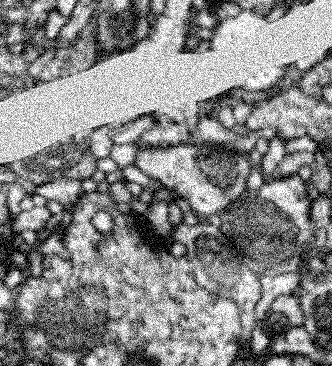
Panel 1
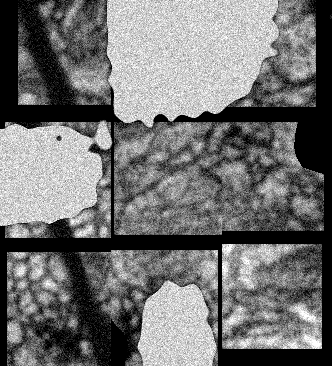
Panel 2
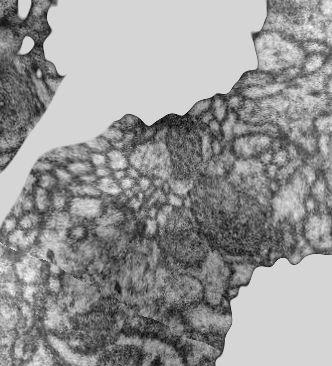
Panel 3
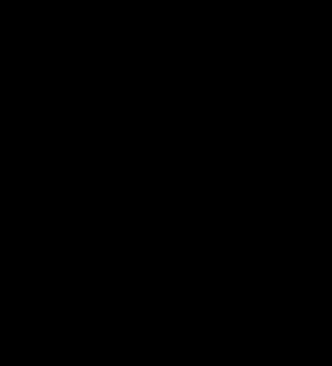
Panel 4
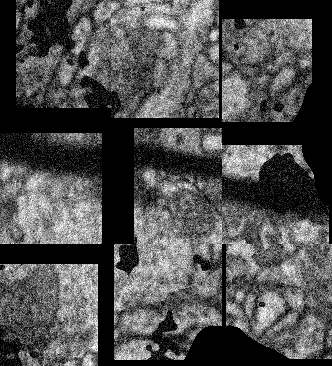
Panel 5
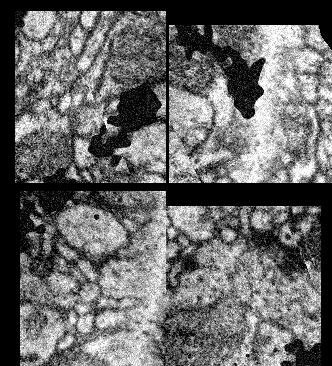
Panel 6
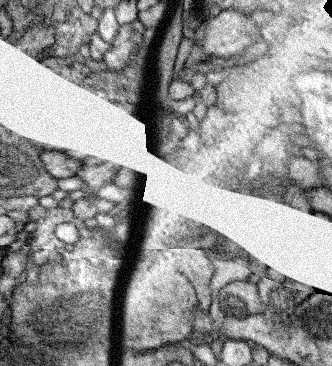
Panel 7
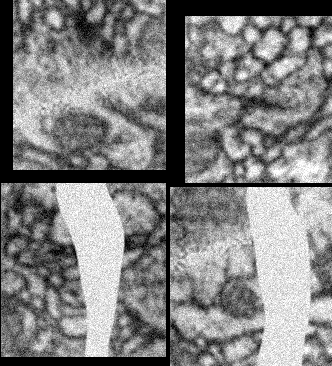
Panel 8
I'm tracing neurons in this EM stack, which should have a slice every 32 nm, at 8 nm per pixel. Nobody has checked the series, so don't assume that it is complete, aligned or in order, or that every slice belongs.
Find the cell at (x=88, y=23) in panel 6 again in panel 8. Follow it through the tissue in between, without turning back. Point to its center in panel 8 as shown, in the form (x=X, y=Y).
(x=273, y=40)

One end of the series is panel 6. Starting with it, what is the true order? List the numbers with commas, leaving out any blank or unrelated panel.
6, 5, 1, 7, 2, 3, 8

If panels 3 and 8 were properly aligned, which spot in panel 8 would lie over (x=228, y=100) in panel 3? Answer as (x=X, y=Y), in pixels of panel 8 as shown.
(x=44, y=280)

